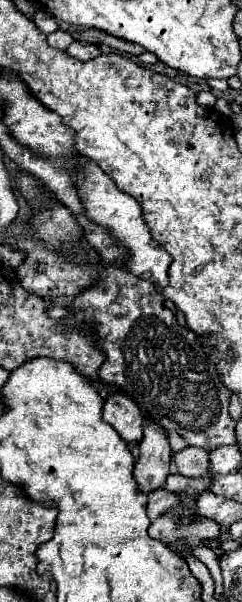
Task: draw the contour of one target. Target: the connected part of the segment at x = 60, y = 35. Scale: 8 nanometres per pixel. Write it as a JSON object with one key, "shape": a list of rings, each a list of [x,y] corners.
{"shape":[[[57,30],[57,32],[53,32],[53,34],[47,36],[47,44],[51,48],[57,48],[57,50],[65,50],[73,40],[75,38],[69,32],[65,32],[65,30]]]}

